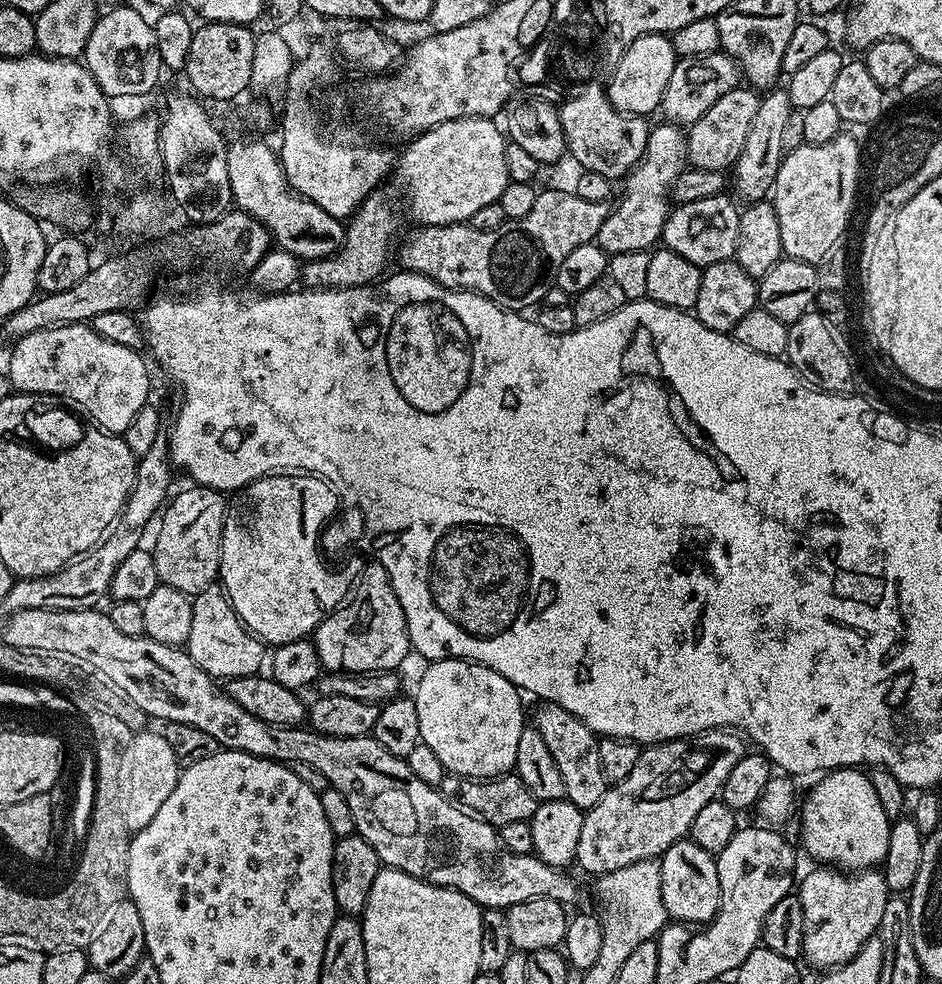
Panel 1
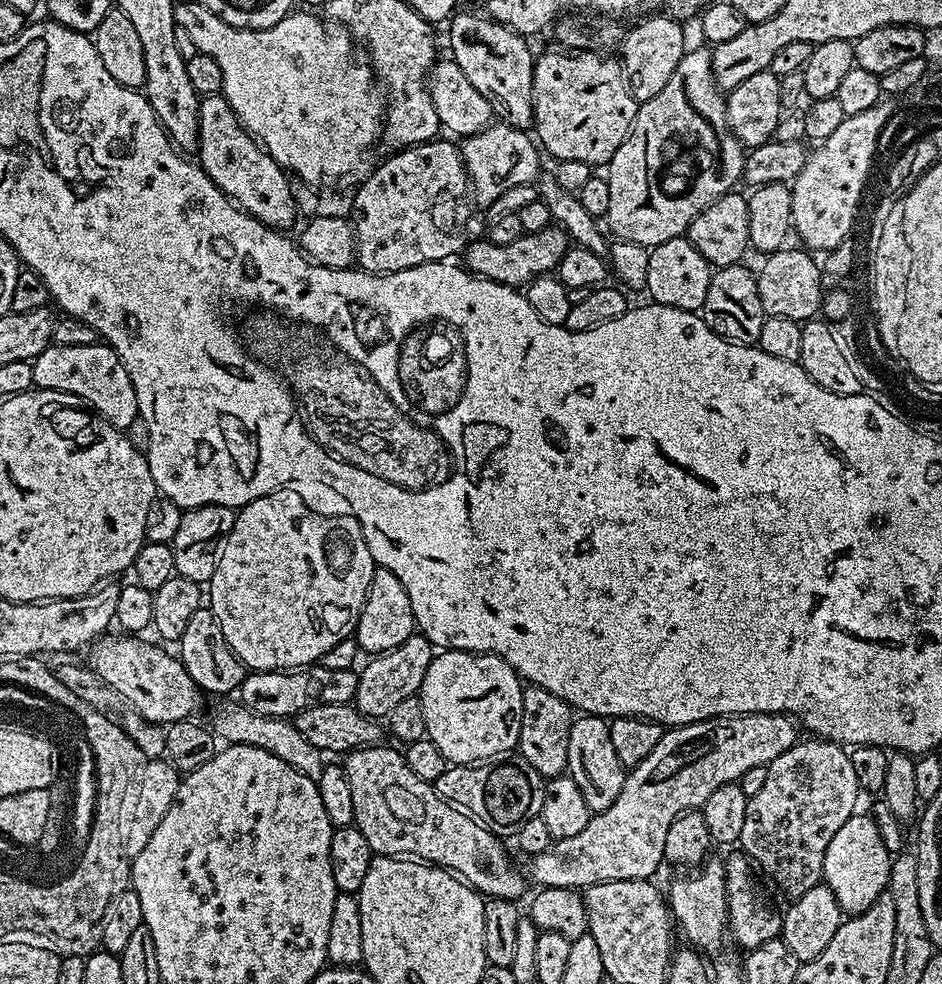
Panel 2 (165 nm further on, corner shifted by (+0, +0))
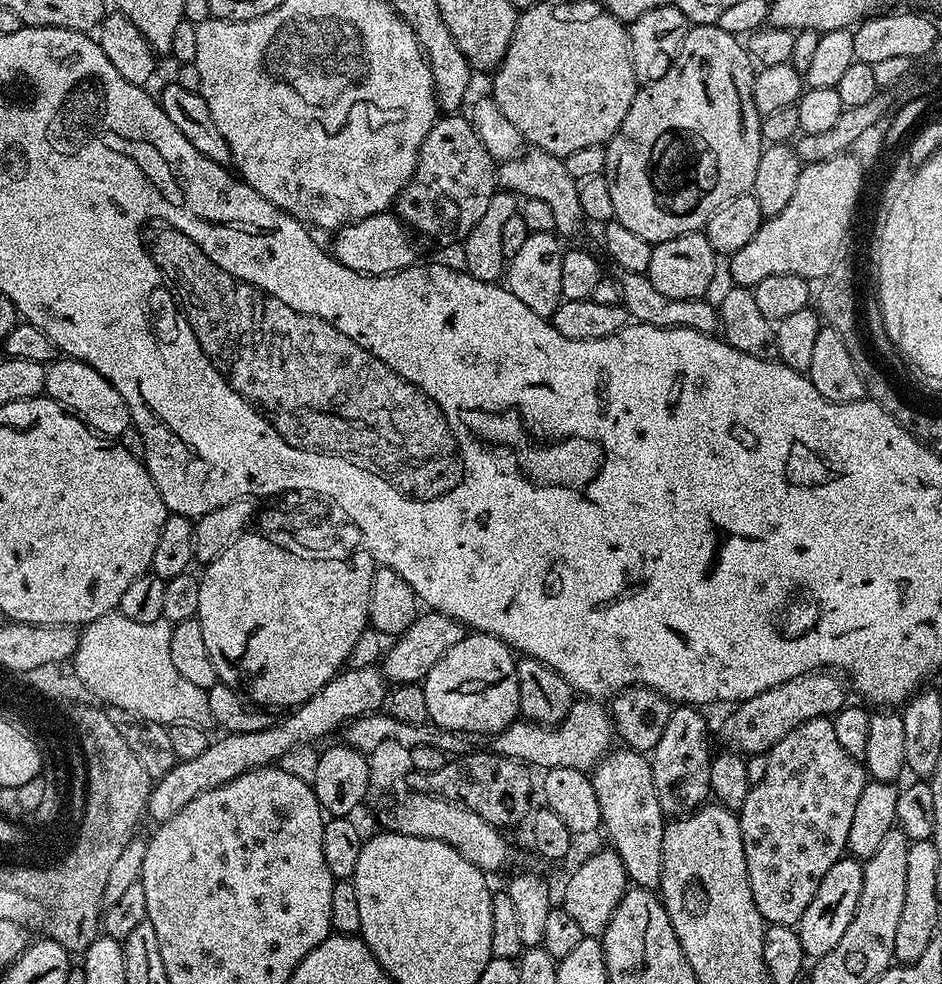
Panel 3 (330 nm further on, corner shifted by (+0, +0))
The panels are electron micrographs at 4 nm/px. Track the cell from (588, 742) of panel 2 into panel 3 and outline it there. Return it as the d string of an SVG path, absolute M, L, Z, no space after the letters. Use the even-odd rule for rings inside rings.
M620 746L602 757L600 763L591 769L590 775L594 794L598 794L603 831L608 831L611 847L622 858L629 881L638 888L659 889L666 817L662 806L658 806L651 759L645 753Z

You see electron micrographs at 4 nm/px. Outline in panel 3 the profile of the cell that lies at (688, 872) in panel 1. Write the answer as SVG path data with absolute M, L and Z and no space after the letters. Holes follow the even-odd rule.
M696 706L673 707L662 739L650 754L658 806L662 806L664 815L668 818L688 816L709 803L712 796L710 766L713 753L708 752L708 724L700 712L703 711Z

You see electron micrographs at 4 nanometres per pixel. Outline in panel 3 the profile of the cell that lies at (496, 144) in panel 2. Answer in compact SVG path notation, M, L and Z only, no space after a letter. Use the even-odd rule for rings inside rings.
M524 150L520 156L499 165L498 184L501 189L515 193L517 197L525 200L538 198L541 202L547 202L550 210L554 210L556 232L561 237L576 236L580 227L585 227L582 202L578 202L580 185L577 180L570 178L567 163L559 156L539 150Z

